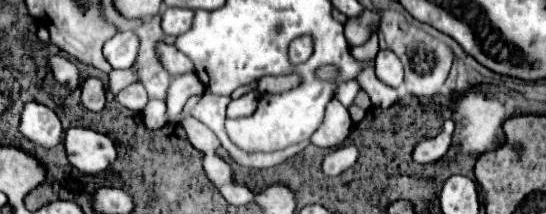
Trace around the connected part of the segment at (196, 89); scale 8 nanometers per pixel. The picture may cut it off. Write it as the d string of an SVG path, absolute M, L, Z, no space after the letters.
M194 73L172 77L172 85L168 87L168 97L166 97L168 121L176 121L176 115L182 111L184 103L192 95L202 95L202 93L204 93L204 85Z

